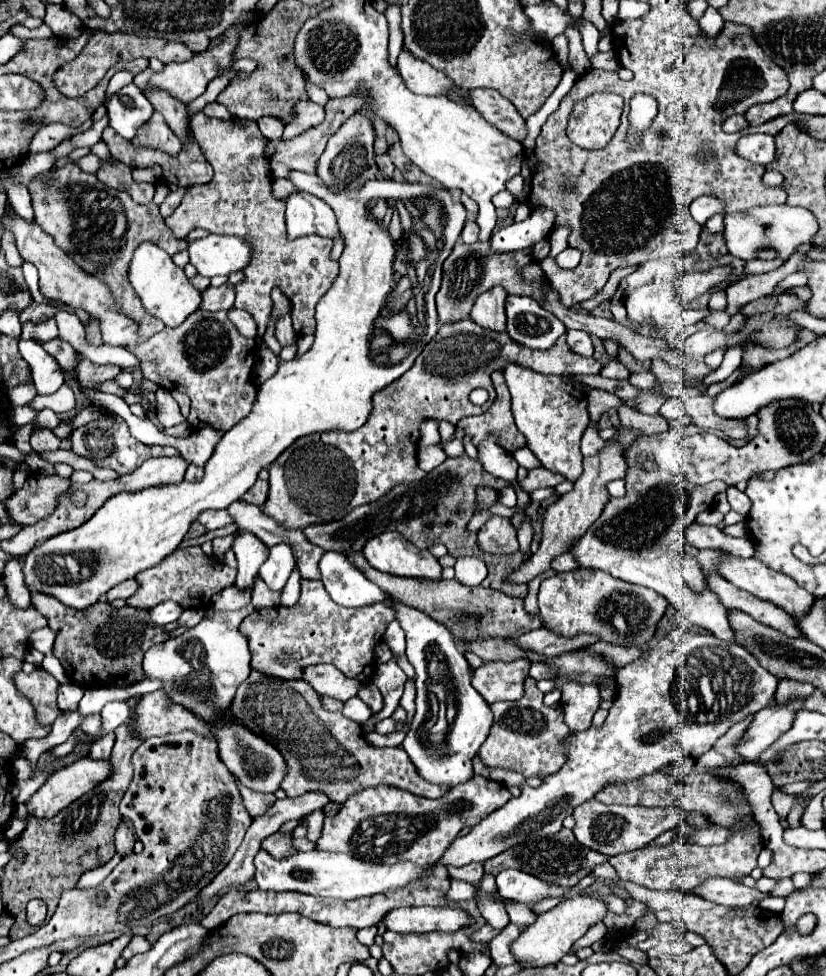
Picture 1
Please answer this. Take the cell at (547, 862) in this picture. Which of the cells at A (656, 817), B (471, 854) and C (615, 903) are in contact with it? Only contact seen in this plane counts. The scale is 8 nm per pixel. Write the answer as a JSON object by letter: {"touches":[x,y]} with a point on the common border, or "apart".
{"A":{"touches":[587,846]},"B":{"touches":[521,842]},"C":"apart"}

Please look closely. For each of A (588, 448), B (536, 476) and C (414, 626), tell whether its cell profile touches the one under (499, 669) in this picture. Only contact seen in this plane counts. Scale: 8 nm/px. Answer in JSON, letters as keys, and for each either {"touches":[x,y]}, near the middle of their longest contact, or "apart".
{"A":"apart","B":"apart","C":{"touches":[477,690]}}

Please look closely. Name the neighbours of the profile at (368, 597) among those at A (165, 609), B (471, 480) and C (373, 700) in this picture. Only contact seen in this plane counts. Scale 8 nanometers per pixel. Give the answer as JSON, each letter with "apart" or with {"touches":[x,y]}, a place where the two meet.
{"A":"apart","B":{"touches":[336,551]},"C":"apart"}

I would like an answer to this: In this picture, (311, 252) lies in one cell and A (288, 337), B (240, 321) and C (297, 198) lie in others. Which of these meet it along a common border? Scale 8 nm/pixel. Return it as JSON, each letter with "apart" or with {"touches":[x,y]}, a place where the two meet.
{"A":{"touches":[292,325]},"B":{"touches":[249,315]},"C":{"touches":[302,235]}}

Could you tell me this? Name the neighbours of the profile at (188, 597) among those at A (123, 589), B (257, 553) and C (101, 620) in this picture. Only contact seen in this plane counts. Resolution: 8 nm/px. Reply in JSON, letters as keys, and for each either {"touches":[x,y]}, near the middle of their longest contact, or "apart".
{"A":{"touches":[135,590]},"B":{"touches":[235,576]},"C":{"touches":[136,607]}}

